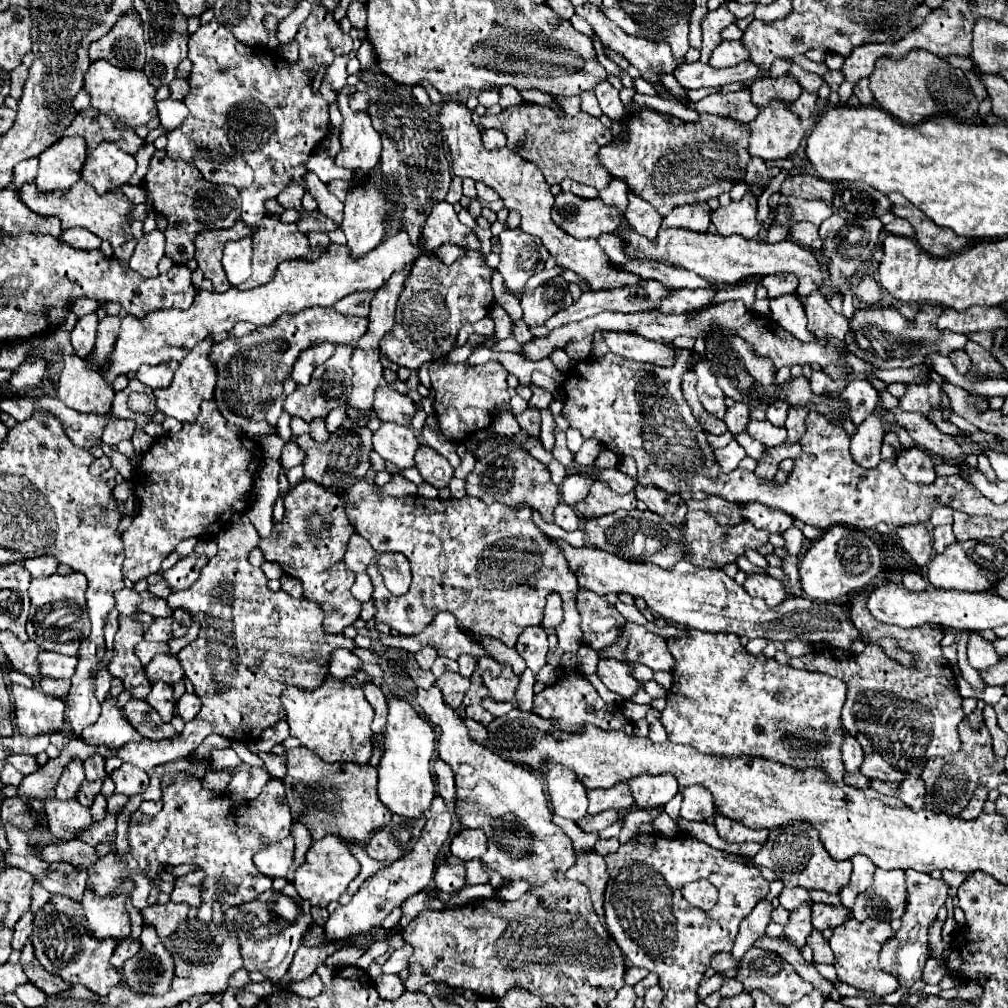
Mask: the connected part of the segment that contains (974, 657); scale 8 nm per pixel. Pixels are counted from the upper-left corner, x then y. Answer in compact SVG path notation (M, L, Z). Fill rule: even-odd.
M970 633L968 637L968 661L974 669L984 671L998 663L996 651L992 651L992 643L986 641L980 633Z

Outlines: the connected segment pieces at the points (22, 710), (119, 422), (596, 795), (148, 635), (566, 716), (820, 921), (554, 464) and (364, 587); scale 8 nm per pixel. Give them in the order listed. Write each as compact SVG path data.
M12 685L16 729L22 735L58 733L64 727L64 701L46 695L42 689Z
M112 411L106 413L108 417L108 423L102 431L102 441L106 445L118 445L122 439L130 439L134 429L136 429L136 423L132 419L118 419Z
M616 783L608 789L592 789L588 791L588 799L590 799L590 807L588 807L590 815L598 815L608 809L614 809L614 811L630 809L634 803L626 783Z
M188 615L184 617L184 621L180 621L174 616L167 618L155 618L146 630L144 639L146 641L152 641L153 635L153 640L155 642L167 642L170 638L172 638L172 624L174 622L182 622L182 625L188 625Z
M568 671L558 683L550 685L548 689L544 689L542 693L534 695L534 705L532 705L532 713L554 721L554 727L558 731L570 731L570 733L580 733L582 727L586 725L596 725L604 731L624 731L624 733L632 733L632 723L612 705L604 703L600 699L600 695L596 693L596 689L584 679L584 675L580 671Z
M814 903L812 905L812 925L818 931L824 931L828 927L838 927L840 923L846 921L846 907L832 907L832 905L822 905Z
M552 459L550 463L546 463L546 467L550 469L552 481L554 481L556 485L562 485L562 481L564 481L564 477L566 477L566 469L564 469L556 459Z
M364 571L356 575L356 581L354 581L354 585L352 585L352 595L354 595L360 603L364 603L364 601L368 601L368 599L372 597L372 581L368 579L368 575L366 575Z

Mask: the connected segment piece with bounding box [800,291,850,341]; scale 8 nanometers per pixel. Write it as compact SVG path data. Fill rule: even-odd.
M812 291L810 295L800 297L800 301L808 317L808 329L814 335L818 335L820 339L824 339L826 335L834 335L836 339L844 341L844 337L850 331L848 319L844 315L838 315L820 291Z

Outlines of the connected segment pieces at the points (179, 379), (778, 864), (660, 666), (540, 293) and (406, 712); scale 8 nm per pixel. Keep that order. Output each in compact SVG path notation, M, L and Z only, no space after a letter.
M204 339L202 343L198 343L182 361L180 367L174 373L174 379L170 383L170 387L166 389L156 389L154 397L156 397L156 411L164 413L164 417L174 417L180 423L194 423L198 413L200 413L200 403L202 401L210 401L212 393L214 393L214 385L216 385L216 367L214 363L208 359L212 349L212 341Z
M790 821L784 827L772 829L768 833L766 845L756 855L756 863L760 867L768 867L780 873L784 887L804 887L808 891L822 889L828 893L840 893L840 889L850 881L852 863L850 861L834 861L828 851L822 847L818 833L808 823Z
M628 623L620 631L620 637L630 639L632 661L644 661L654 671L670 671L674 667L674 659L668 653L666 639L650 633L646 627Z
M546 283L532 291L520 295L520 305L524 309L524 321L528 327L542 327L556 311L572 303L570 293L566 293L558 283Z
M388 697L388 725L386 725L386 739L382 751L382 763L378 769L378 799L390 809L390 813L406 817L406 819L420 819L422 813L430 807L436 785L430 773L430 761L434 759L436 751L436 735L428 721L424 721L410 703Z

